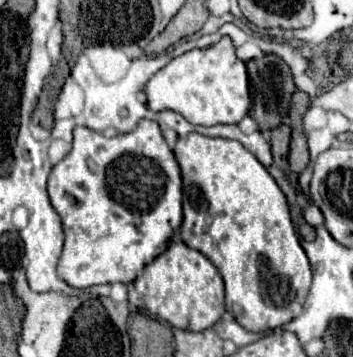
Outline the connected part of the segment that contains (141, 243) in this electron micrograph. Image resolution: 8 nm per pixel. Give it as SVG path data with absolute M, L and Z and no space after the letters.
M142 119L136 131L116 137L104 137L88 127L76 127L70 153L50 171L48 195L64 227L64 251L58 261L58 273L62 281L78 289L102 283L132 283L148 263L168 249L174 233L182 225L180 165L164 141L158 123L150 119Z

